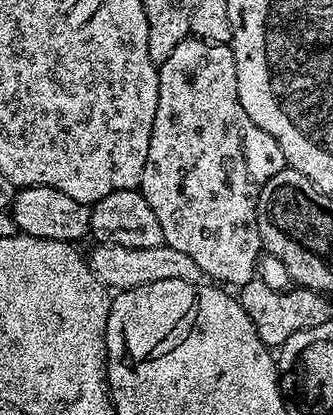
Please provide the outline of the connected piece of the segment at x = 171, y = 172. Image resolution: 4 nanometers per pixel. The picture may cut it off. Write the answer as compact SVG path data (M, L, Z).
M196 38L182 40L158 69L157 114L153 118L149 158L145 158L139 188L161 224L163 243L193 258L204 277L220 285L248 284L256 279L255 264L261 255L255 217L257 198L261 186L285 167L281 146L251 121L237 98L237 68L230 43L213 44Z

